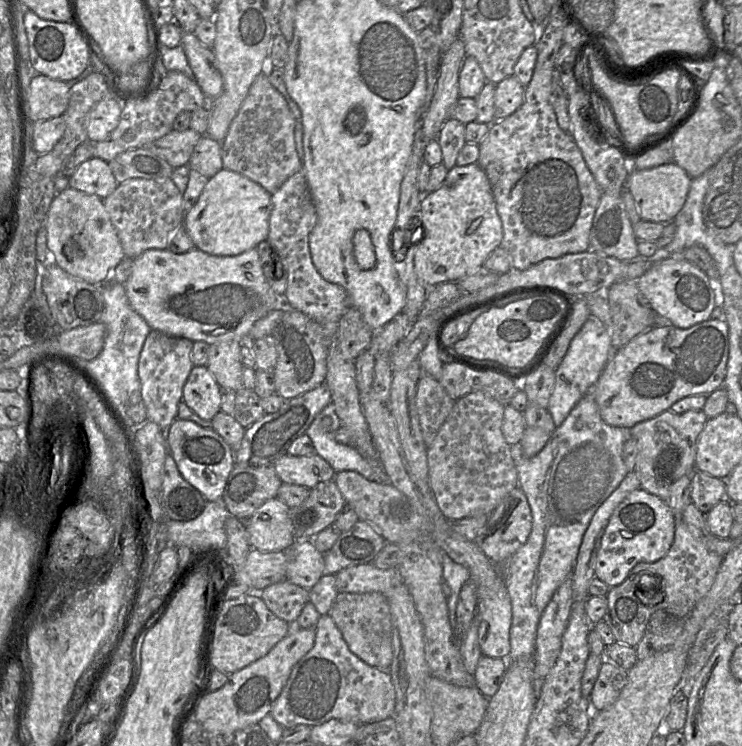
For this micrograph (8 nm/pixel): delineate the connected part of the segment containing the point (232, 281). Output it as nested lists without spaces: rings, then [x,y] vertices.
[[[256,247],[234,256],[210,255],[197,248],[193,248],[181,254],[175,254],[168,249],[148,249],[133,259],[131,273],[123,286],[130,306],[147,322],[152,330],[158,330],[174,337],[186,338],[193,342],[204,341],[209,345],[231,340],[241,340],[241,342],[243,342],[257,320],[265,317],[276,308],[286,307],[284,296],[277,296],[264,276]]]

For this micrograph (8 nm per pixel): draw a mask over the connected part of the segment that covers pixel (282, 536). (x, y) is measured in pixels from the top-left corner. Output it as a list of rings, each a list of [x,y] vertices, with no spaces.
[[[277,497],[262,504],[245,520],[245,525],[252,549],[262,552],[286,551],[296,541],[289,507]]]

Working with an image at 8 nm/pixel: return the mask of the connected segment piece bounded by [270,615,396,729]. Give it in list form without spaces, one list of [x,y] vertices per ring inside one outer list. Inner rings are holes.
[[[321,615],[313,648],[293,667],[270,714],[284,728],[310,727],[331,719],[368,724],[392,717],[396,692],[390,673],[372,667],[353,654],[330,615]]]

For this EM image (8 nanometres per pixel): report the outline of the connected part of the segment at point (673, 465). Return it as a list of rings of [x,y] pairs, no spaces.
[[[667,410],[629,430],[629,437],[635,439],[638,448],[634,471],[641,488],[668,501],[671,486],[684,475],[691,475],[696,470],[697,439],[707,420],[703,410],[689,410],[684,413]]]

